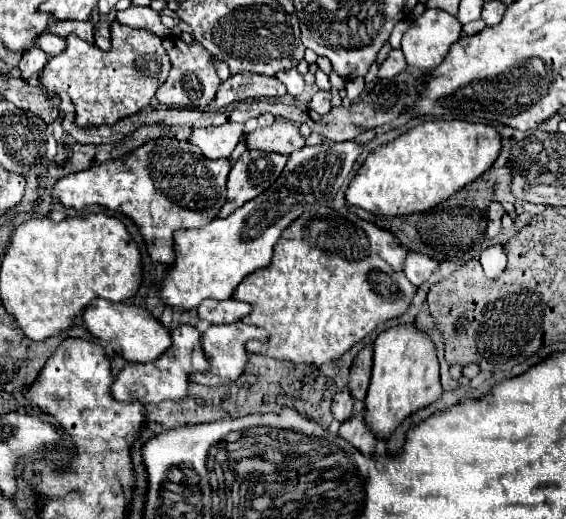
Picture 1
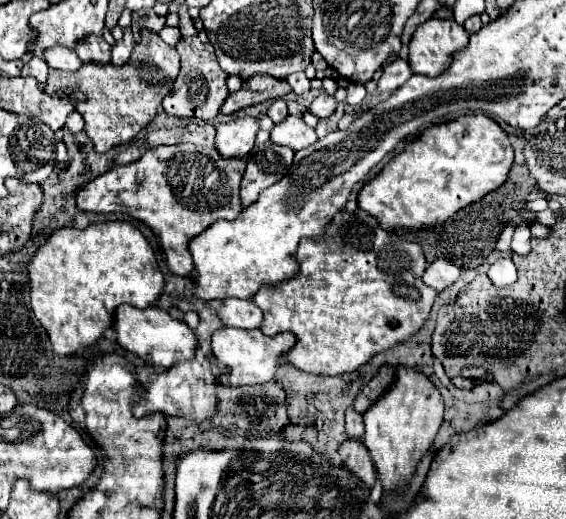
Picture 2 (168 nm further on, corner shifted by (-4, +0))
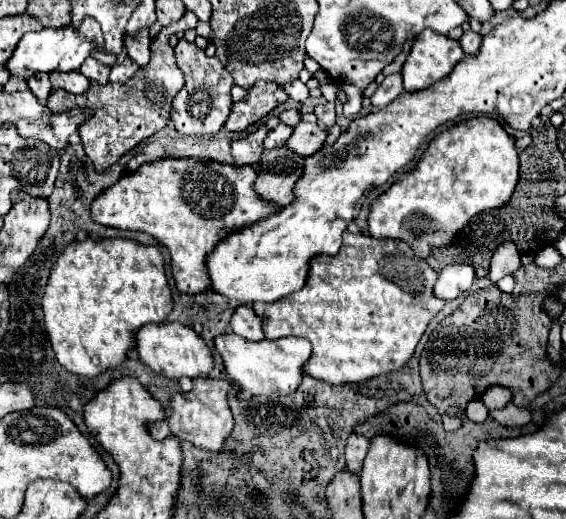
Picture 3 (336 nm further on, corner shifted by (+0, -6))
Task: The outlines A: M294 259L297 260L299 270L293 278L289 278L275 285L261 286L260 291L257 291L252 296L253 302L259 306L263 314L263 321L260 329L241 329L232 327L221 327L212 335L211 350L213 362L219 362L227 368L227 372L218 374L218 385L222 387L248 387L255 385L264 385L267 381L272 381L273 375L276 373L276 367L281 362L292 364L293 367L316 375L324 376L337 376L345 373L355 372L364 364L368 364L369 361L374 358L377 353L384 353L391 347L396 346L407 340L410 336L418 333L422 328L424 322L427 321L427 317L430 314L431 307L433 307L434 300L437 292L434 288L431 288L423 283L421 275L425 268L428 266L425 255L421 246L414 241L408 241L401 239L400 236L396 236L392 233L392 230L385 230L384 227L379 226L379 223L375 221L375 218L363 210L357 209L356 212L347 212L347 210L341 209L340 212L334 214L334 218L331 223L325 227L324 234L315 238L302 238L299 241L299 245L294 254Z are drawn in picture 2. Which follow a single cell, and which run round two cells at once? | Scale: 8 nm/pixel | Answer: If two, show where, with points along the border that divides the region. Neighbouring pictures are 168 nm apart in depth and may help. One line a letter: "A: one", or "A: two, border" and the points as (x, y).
A: two, border (259, 329), (266, 335), (285, 330), (294, 336), (293, 345), (281, 357), (283, 361)

